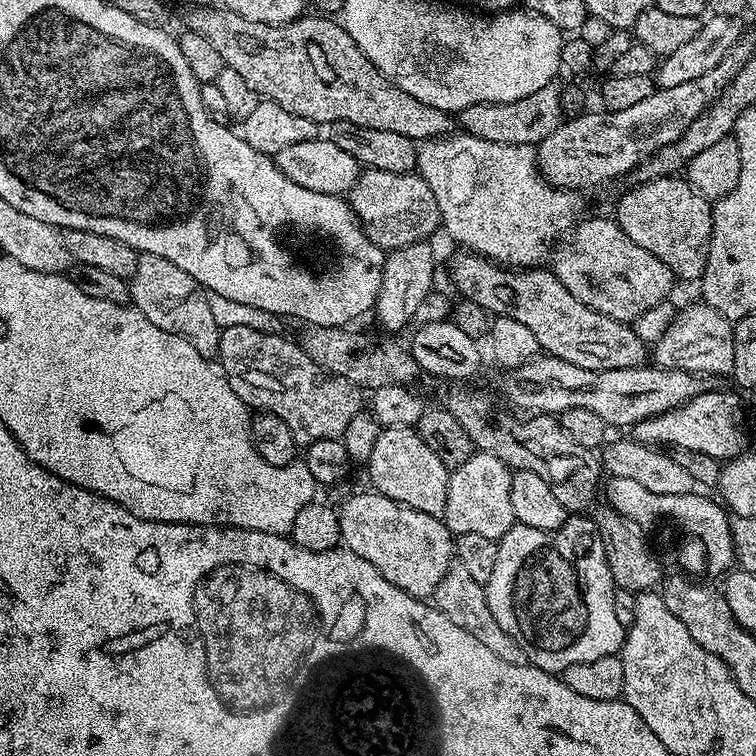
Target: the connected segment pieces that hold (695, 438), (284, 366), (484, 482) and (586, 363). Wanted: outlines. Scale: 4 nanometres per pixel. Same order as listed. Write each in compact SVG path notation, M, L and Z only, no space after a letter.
M711 388L702 391L673 411L651 416L651 418L633 425L633 439L653 446L694 450L698 453L708 454L721 462L727 462L740 456L748 446L746 444L748 440L746 418L742 402L736 396L738 394L735 391L732 392L711 390Z
M230 326L221 331L218 362L224 367L230 386L234 386L234 394L238 394L238 398L242 398L249 409L278 414L278 418L282 418L282 422L290 426L290 434L294 434L296 445L307 446L322 438L341 439L350 418L362 411L361 389L346 378L334 376L315 364L297 341L295 344L288 339L287 335L271 336L258 330L250 330L250 326Z
M473 451L462 466L451 469L446 490L446 510L442 517L444 524L456 536L462 534L483 534L499 542L514 527L514 506L510 503L510 482L513 469L503 464L494 454Z
M467 250L457 251L452 260L452 280L463 299L482 306L484 311L493 317L509 316L514 322L522 322L534 330L534 338L540 343L541 349L549 356L562 358L562 362L574 362L574 366L582 366L582 370L614 370L615 368L639 368L645 363L646 346L642 338L638 338L635 327L629 326L623 320L615 320L606 314L598 314L598 310L590 310L586 302L578 302L560 279L550 270L543 267L513 270L511 267L487 260L476 252Z

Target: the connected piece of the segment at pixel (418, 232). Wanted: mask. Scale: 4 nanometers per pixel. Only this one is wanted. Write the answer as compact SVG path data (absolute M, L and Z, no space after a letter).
M373 168L361 171L358 183L346 199L370 242L385 250L427 241L428 235L441 227L438 202L430 186L415 171L402 174Z

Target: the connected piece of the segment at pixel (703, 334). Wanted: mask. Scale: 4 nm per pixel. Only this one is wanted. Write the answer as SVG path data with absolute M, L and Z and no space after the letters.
M697 302L689 308L684 308L675 313L671 328L662 334L662 338L654 346L656 352L655 363L662 368L677 368L678 370L686 370L697 374L705 374L709 372L712 376L727 377L734 366L734 334L732 333L733 321L727 320L722 314L718 314L718 310L714 310L710 305Z

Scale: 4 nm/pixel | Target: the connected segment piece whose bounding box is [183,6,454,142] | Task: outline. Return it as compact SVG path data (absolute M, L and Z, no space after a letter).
M217 6L186 13L183 27L207 38L218 50L224 67L238 73L257 96L290 110L290 114L298 114L298 118L310 118L318 126L345 120L370 130L406 134L406 138L417 142L436 140L453 131L453 113L410 98L406 90L387 80L358 50L343 23L332 20L335 19L324 14L305 14L293 24L249 22Z

